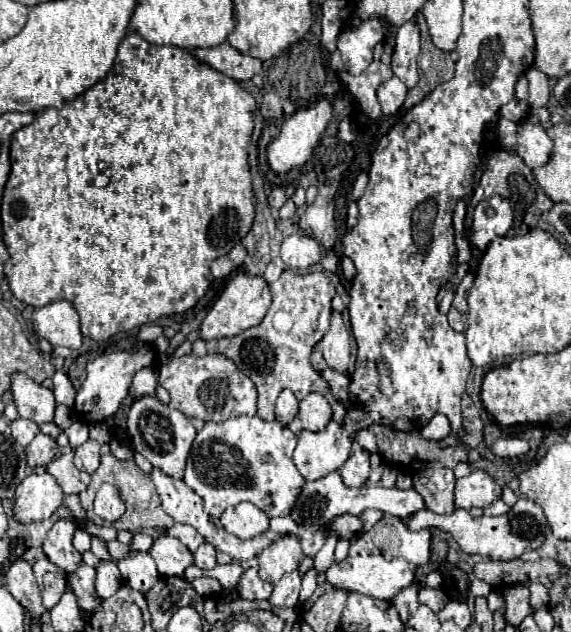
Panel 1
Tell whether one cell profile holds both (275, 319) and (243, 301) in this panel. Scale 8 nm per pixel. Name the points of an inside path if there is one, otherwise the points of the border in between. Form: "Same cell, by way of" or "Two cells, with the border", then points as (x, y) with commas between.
Two cells, with the border (198, 336), (206, 340), (222, 339), (223, 337), (234, 337), (251, 327), (256, 327), (271, 308), (272, 291), (269, 287), (270, 284)

